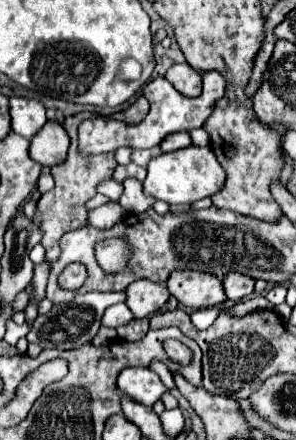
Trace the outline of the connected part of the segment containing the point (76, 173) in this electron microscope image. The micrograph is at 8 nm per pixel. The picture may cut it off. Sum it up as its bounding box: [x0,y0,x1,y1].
[34,113,116,261]

